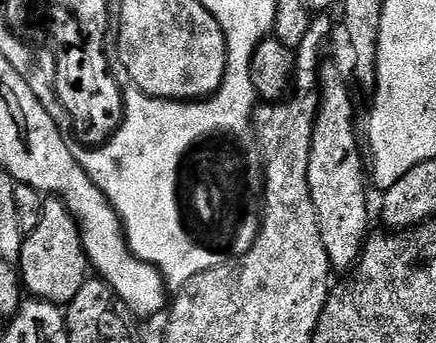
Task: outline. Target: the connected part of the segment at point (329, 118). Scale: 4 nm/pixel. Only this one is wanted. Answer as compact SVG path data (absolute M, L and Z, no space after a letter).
M328 70L320 78L322 104L318 108L318 119L314 121L314 132L310 136L306 179L331 267L335 271L350 272L362 257L362 248L371 229L370 210L366 207L368 174L362 171L364 154L358 151L360 134L354 131L354 102L350 99L350 90L336 71Z

